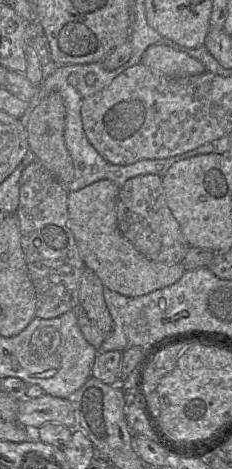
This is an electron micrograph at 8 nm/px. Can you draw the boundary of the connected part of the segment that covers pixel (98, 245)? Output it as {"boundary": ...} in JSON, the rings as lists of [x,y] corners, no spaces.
{"boundary":[[[103,179],[68,194],[69,227],[85,268],[96,274],[104,288],[127,297],[146,295],[176,283],[186,271],[182,263],[163,264],[147,259],[119,231],[116,211],[119,190],[113,181]]]}

